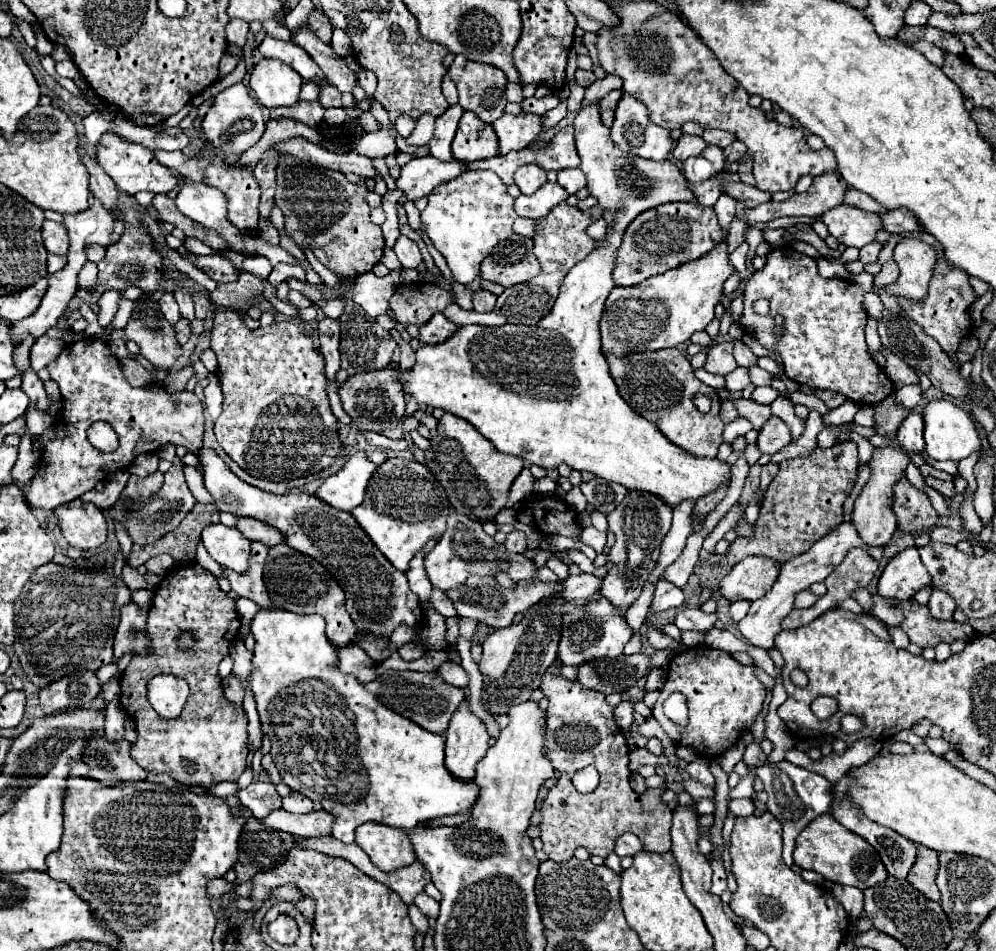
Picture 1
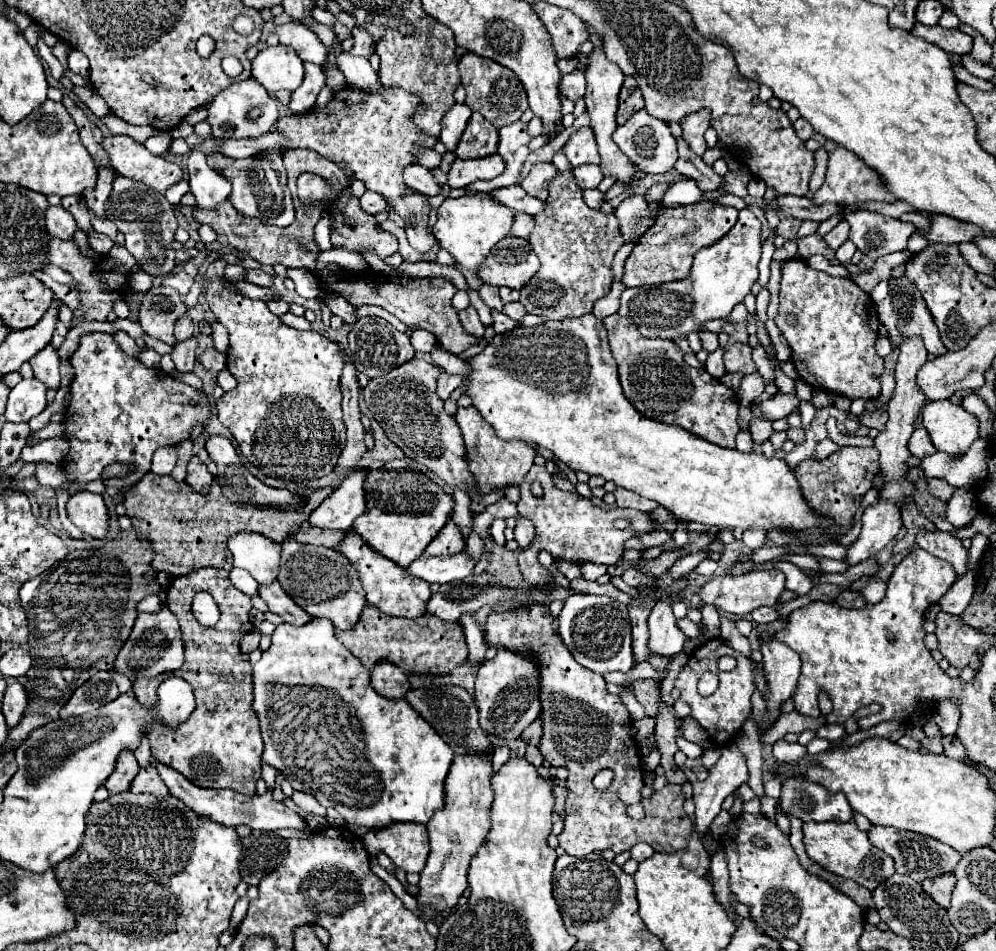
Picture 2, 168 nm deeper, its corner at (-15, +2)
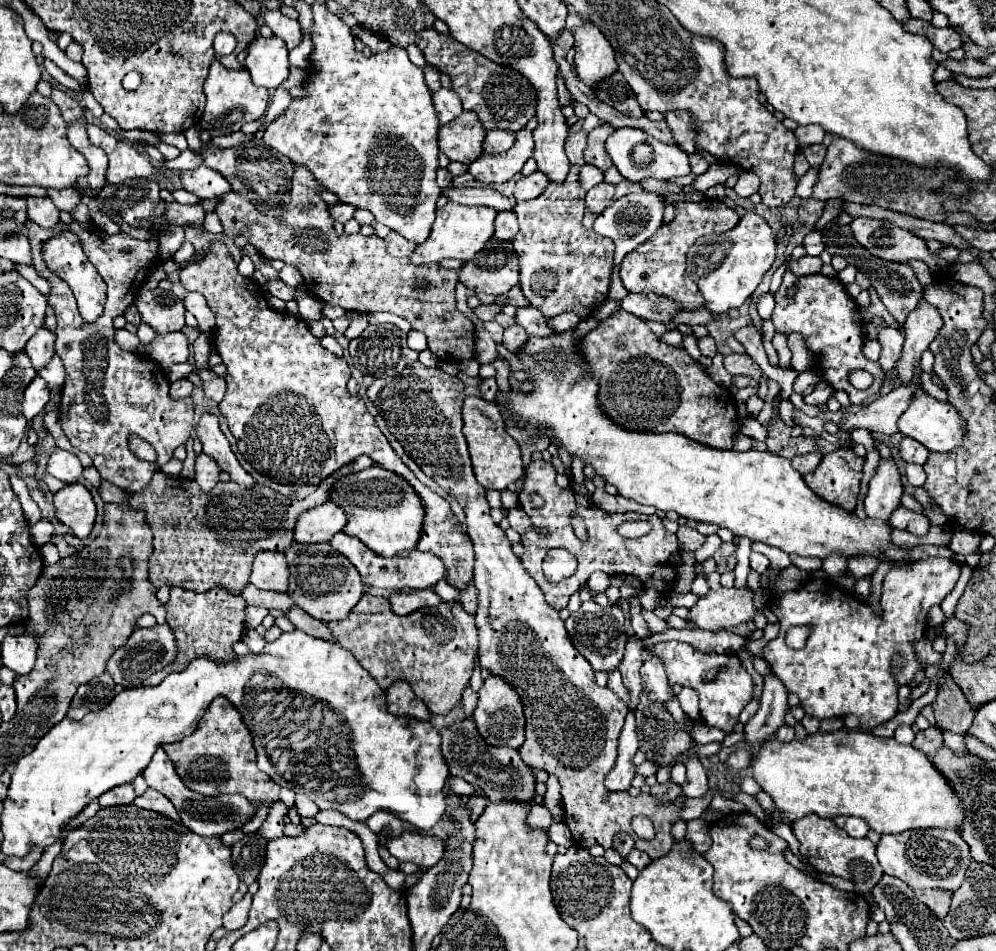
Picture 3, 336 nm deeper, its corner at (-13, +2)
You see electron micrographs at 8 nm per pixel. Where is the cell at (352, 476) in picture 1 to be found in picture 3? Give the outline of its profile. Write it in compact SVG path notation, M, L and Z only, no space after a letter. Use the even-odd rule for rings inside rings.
M323 503L307 513L299 515L295 525L295 541L299 543L323 543L339 533L347 523L347 513L337 503Z

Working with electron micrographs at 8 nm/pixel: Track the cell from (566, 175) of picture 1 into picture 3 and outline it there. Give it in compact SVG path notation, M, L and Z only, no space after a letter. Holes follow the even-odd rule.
M583 165L581 167L581 173L579 173L579 183L585 191L593 189L595 185L599 185L603 181L603 171L593 167L593 165Z

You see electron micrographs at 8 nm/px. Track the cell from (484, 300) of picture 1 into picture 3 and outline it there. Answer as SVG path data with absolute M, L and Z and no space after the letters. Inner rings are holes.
M521 307L515 313L515 321L529 333L529 335L549 335L551 329L547 329L545 325L545 317L541 315L541 311L533 309L533 307Z

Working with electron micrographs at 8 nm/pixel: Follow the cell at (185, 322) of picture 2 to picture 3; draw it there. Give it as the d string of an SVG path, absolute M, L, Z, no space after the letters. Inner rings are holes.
M173 331L167 335L157 335L155 341L145 349L147 355L159 363L161 367L169 367L173 363L187 361L189 355L189 339L183 331Z

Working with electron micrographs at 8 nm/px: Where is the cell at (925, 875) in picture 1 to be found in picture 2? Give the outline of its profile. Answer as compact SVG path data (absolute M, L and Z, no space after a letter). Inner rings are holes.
M941 875L935 879L925 879L921 887L937 905L941 905L943 909L949 909L951 893L955 887L955 875Z

